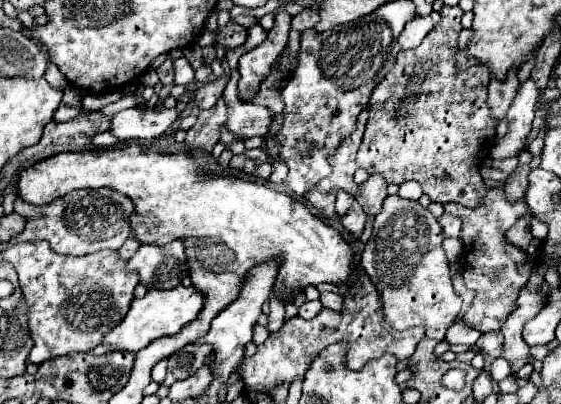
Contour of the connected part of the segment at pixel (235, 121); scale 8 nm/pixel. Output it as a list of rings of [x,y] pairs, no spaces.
[[[235,69],[223,93],[224,101],[228,105],[226,129],[234,135],[242,135],[242,139],[256,137],[256,135],[264,137],[272,121],[272,111],[268,111],[264,106],[241,101],[238,97],[239,79],[240,74]]]

